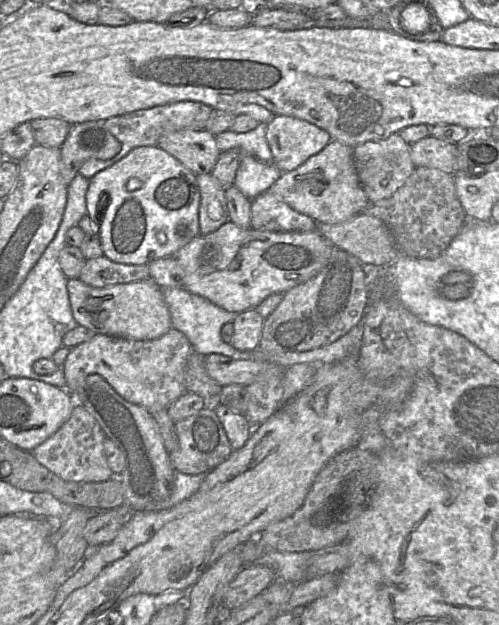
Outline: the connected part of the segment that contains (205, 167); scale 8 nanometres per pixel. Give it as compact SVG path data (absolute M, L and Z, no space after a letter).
M205 129L165 133L159 138L157 146L195 175L212 173L221 154L215 136Z

